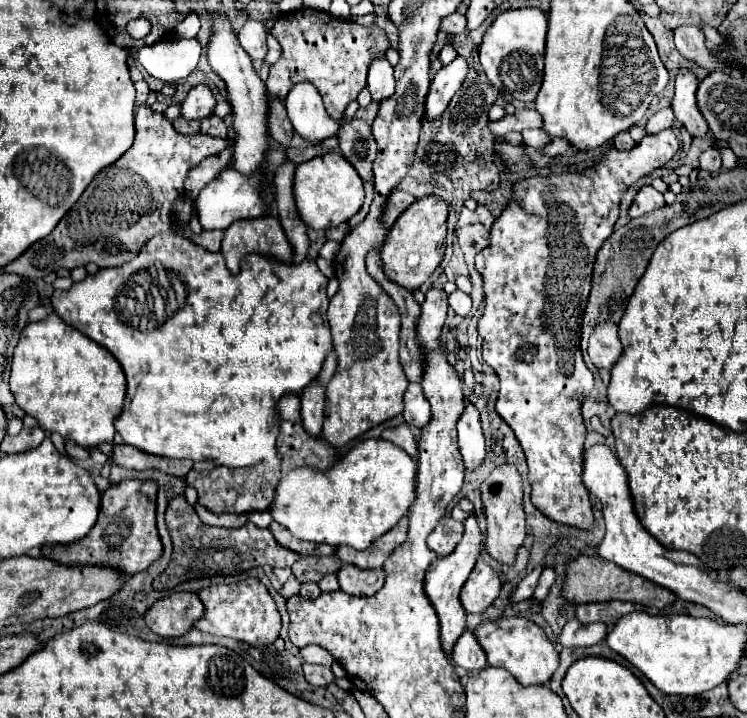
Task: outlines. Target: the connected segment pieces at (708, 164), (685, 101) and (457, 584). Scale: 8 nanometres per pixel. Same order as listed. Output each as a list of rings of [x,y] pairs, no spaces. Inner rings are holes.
[[[706,149],[702,155],[700,155],[700,169],[706,169],[710,173],[718,171],[722,167],[722,159],[720,159],[720,153],[716,149]]]
[[[680,69],[676,75],[676,95],[672,99],[672,111],[676,119],[688,129],[694,137],[704,137],[708,133],[708,125],[696,105],[696,89],[700,79],[690,69]]]
[[[472,513],[464,521],[464,535],[462,535],[460,543],[456,545],[456,549],[450,555],[446,555],[446,557],[438,557],[426,571],[426,585],[424,585],[424,589],[426,589],[426,595],[430,597],[436,613],[438,613],[440,633],[442,633],[440,639],[442,639],[442,647],[444,647],[444,651],[448,655],[452,651],[452,645],[460,637],[460,633],[464,633],[464,629],[466,629],[466,611],[464,611],[464,607],[460,607],[460,597],[458,595],[460,595],[460,589],[462,589],[464,581],[472,573],[480,551],[482,551],[482,529],[478,525],[476,515]]]

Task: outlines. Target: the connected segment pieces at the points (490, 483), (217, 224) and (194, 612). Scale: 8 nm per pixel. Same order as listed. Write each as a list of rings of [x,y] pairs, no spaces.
[[[500,465],[500,469],[494,469],[490,477],[482,483],[482,503],[488,519],[484,547],[494,561],[502,565],[512,565],[516,561],[518,549],[528,535],[526,515],[522,509],[522,479],[516,469],[512,469],[512,465]]]
[[[224,169],[218,179],[214,177],[194,199],[196,217],[206,231],[220,229],[224,231],[238,219],[256,219],[262,217],[268,211],[266,201],[258,195],[258,179],[256,177],[242,177],[240,173],[234,173],[234,169]]]
[[[182,591],[156,601],[146,615],[146,625],[160,637],[180,637],[188,633],[202,615],[204,605],[198,599],[198,595]]]

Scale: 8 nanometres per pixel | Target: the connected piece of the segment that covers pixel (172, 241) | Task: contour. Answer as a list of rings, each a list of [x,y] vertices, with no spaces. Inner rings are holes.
[[[158,233],[150,241],[144,243],[142,251],[138,257],[132,261],[118,265],[118,267],[108,267],[100,269],[96,275],[88,275],[86,279],[74,283],[68,291],[54,291],[52,293],[52,307],[54,311],[72,327],[94,339],[98,345],[106,347],[116,361],[122,365],[124,375],[126,375],[126,399],[124,399],[124,409],[116,417],[114,427],[124,439],[126,445],[132,445],[140,451],[158,455],[158,457],[170,457],[170,459],[190,459],[190,461],[210,461],[214,465],[224,465],[224,467],[250,467],[266,459],[276,445],[276,437],[280,431],[280,415],[278,415],[278,401],[288,393],[296,391],[300,393],[310,381],[314,381],[322,369],[322,363],[326,355],[332,349],[332,335],[328,329],[328,319],[326,319],[326,285],[328,279],[322,275],[318,265],[310,259],[302,261],[300,265],[288,263],[280,265],[278,261],[268,261],[266,257],[256,257],[248,255],[240,263],[240,273],[232,275],[226,265],[222,253],[210,253],[204,247],[192,243],[186,237],[180,237],[176,233]],[[152,289],[158,291],[160,301],[154,299]]]

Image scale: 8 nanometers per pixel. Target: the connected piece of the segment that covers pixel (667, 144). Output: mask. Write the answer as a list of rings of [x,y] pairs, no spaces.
[[[664,129],[656,135],[644,135],[640,143],[636,143],[634,149],[630,151],[618,151],[618,149],[612,149],[610,153],[604,155],[604,159],[600,163],[596,163],[594,167],[590,167],[588,171],[580,171],[580,173],[552,173],[548,177],[528,177],[528,179],[522,179],[518,183],[512,185],[512,197],[506,205],[506,209],[502,211],[502,215],[494,221],[492,229],[490,229],[490,245],[486,249],[482,249],[478,255],[476,255],[476,269],[478,273],[482,275],[482,281],[484,281],[484,313],[478,321],[478,333],[480,337],[484,339],[484,345],[482,345],[482,353],[484,353],[484,361],[498,373],[500,377],[500,393],[498,393],[498,401],[496,401],[496,411],[500,413],[500,417],[512,427],[512,431],[516,433],[524,453],[526,453],[526,459],[528,459],[528,481],[532,485],[532,503],[538,511],[542,511],[550,521],[556,521],[556,523],[562,523],[562,525],[570,525],[570,527],[578,527],[578,529],[592,529],[594,525],[594,515],[592,515],[592,503],[590,503],[590,493],[584,489],[584,483],[582,483],[582,453],[584,453],[584,435],[586,435],[586,429],[584,429],[584,421],[582,421],[582,415],[580,415],[580,407],[582,407],[582,399],[592,391],[592,385],[594,385],[594,377],[590,373],[590,369],[584,365],[582,361],[582,353],[580,353],[580,325],[582,325],[582,315],[584,315],[584,305],[586,305],[586,299],[588,299],[588,293],[590,293],[590,281],[592,281],[592,265],[594,265],[594,259],[596,259],[596,249],[600,249],[600,243],[604,243],[612,229],[614,229],[614,223],[618,219],[618,205],[620,205],[620,197],[624,195],[624,191],[636,183],[638,179],[650,175],[652,171],[656,171],[658,167],[664,167],[678,151],[680,143],[678,143],[678,137],[672,129]]]

